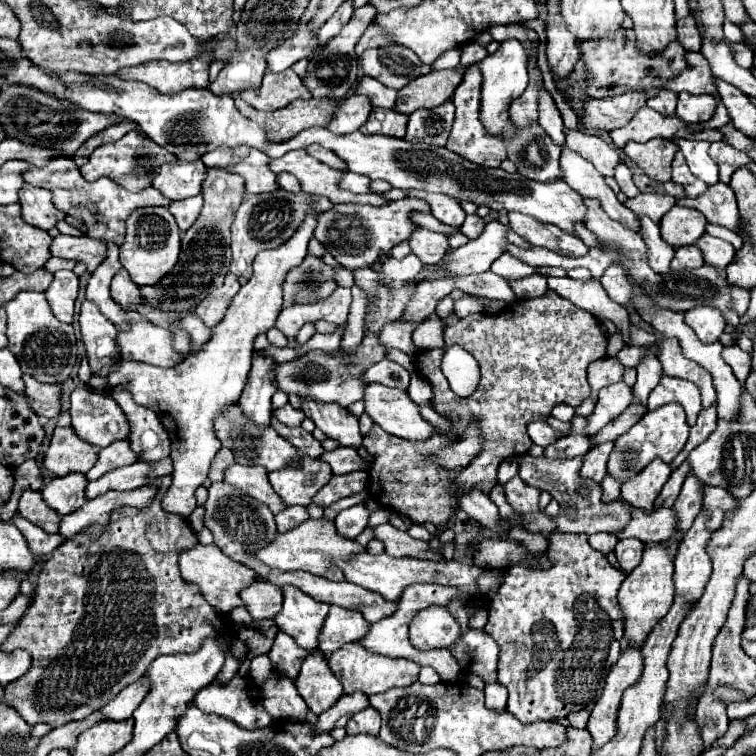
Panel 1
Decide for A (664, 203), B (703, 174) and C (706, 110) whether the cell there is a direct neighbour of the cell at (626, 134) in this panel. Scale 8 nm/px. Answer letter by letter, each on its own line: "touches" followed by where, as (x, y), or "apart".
A: apart
B: touches (692, 139)
C: touches (681, 119)

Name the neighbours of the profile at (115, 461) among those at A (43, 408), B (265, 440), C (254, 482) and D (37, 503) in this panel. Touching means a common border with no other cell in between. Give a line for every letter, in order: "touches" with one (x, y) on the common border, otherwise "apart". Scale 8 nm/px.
A: apart
B: apart
C: apart
D: apart

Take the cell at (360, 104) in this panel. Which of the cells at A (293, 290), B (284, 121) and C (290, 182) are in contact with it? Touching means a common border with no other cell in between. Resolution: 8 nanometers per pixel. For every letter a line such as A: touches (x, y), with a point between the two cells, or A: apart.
A: apart
B: touches (334, 114)
C: apart

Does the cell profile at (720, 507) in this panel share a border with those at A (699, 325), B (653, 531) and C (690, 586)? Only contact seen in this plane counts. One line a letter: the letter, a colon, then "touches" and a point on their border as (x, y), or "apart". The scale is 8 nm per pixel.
A: apart
B: apart
C: touches (708, 520)

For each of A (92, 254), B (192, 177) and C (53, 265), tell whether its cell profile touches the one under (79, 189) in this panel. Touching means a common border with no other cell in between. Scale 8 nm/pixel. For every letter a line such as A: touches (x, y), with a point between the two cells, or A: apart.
A: touches (96, 238)
B: touches (161, 193)
C: apart

